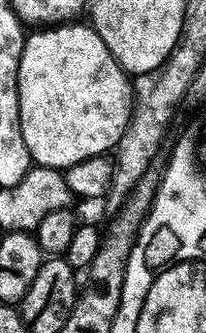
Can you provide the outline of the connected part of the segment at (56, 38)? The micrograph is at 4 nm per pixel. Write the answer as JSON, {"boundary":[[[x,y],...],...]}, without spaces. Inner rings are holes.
{"boundary":[[[62,21],[56,25],[45,25],[34,33],[26,34],[23,53],[19,57],[17,66],[17,92],[19,93],[19,125],[23,129],[23,141],[27,141],[27,149],[31,153],[34,164],[39,167],[56,167],[64,169],[83,161],[87,157],[95,157],[112,152],[117,146],[119,137],[129,124],[129,115],[133,112],[133,84],[130,76],[117,64],[115,57],[111,57],[111,49],[103,45],[103,37],[88,22]]]}

